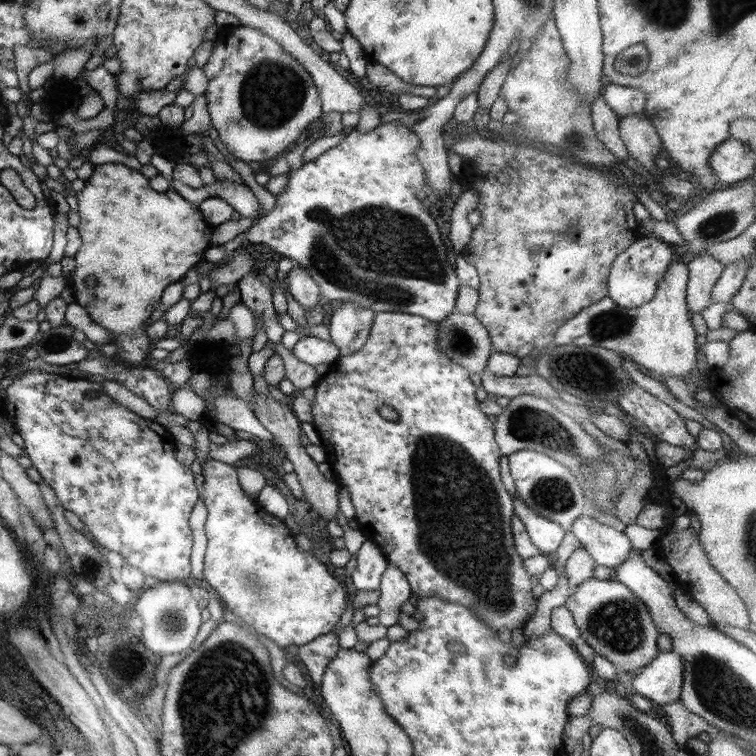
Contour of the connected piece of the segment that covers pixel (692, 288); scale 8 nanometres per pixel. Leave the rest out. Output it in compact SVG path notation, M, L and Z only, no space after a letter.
M705 254L695 257L686 265L688 281L686 284L686 305L690 314L701 311L710 303L710 292L720 277L724 266L717 259Z

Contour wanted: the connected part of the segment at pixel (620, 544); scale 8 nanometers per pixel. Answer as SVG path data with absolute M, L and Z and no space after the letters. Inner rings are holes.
M588 513L571 522L573 536L591 556L596 566L614 569L627 559L632 551L628 537L622 531L595 521Z

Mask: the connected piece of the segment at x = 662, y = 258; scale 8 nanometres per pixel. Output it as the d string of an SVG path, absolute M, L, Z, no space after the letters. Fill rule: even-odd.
M655 236L637 238L611 263L607 281L607 297L618 307L632 309L653 298L657 282L663 278L667 266L675 259L673 248Z

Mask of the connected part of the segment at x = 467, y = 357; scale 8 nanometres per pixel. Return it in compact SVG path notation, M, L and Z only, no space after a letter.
M453 313L437 323L437 350L451 362L480 374L493 352L488 332L473 314Z

